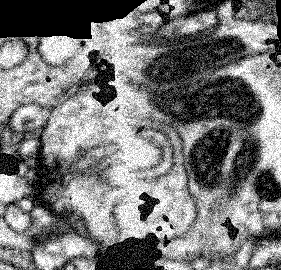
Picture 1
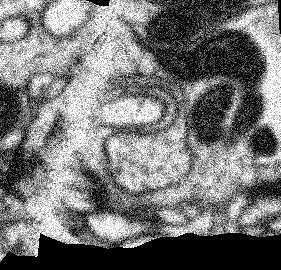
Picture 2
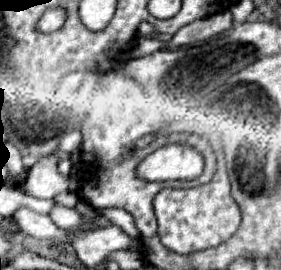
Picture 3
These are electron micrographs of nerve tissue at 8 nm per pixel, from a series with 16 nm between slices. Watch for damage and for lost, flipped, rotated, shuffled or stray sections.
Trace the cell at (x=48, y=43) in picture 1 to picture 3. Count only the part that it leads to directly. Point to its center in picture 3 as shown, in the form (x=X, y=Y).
(x=99, y=7)

